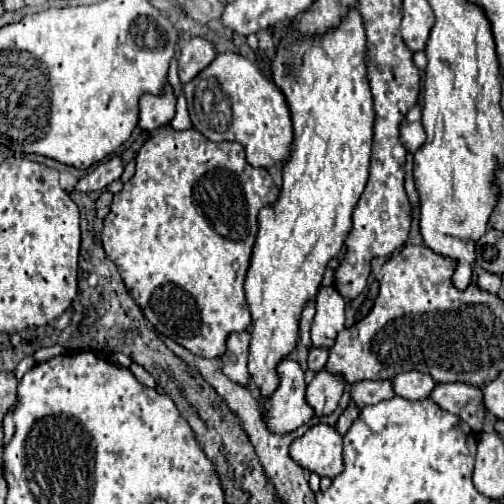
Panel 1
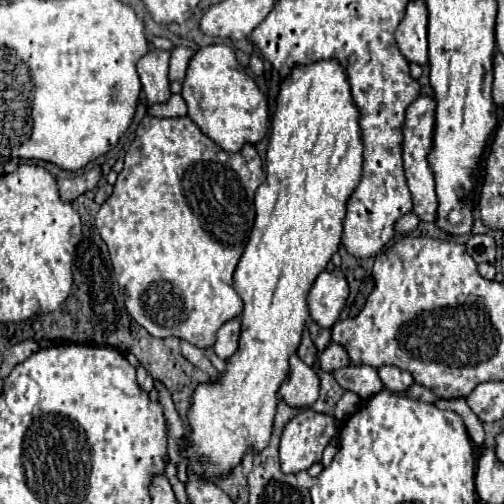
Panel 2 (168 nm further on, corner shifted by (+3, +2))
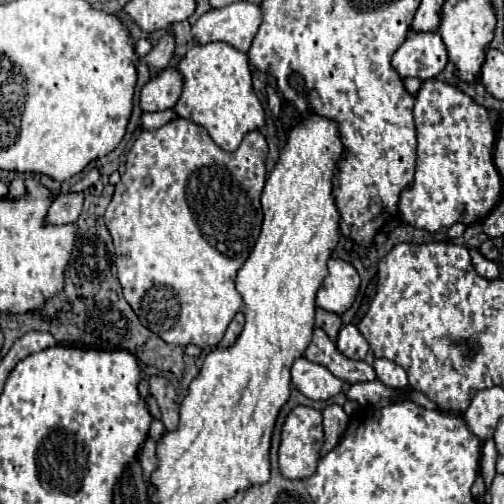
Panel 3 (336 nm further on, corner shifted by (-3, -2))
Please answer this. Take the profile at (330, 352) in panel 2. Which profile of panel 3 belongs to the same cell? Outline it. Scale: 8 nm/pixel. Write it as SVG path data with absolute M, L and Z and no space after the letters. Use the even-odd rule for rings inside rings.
M344 325L340 329L340 335L336 339L336 347L344 357L354 359L354 361L362 361L368 353L368 343L354 325Z

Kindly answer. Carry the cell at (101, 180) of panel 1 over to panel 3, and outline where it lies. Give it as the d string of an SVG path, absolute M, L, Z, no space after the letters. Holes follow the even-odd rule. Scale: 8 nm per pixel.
M84 191L80 193L60 193L54 197L46 221L52 225L66 225L66 223L74 223L82 211L82 203L84 203Z

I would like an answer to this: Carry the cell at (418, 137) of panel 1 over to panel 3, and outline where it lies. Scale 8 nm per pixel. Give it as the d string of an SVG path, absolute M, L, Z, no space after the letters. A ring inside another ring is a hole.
M428 79L414 103L418 159L414 185L400 195L400 217L430 233L446 233L456 221L472 225L486 217L500 197L500 175L492 161L494 127L488 111L456 87Z

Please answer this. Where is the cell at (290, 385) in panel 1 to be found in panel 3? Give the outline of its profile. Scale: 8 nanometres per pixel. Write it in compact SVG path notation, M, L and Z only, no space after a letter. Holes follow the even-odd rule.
M300 357L292 365L292 387L312 401L326 401L342 391L342 381L336 379L326 367L310 363Z

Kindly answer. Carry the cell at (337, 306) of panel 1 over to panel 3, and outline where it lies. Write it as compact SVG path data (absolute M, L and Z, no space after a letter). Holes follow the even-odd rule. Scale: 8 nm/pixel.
M330 259L328 261L328 277L324 279L322 287L318 289L316 295L316 305L324 311L342 315L346 309L352 307L358 287L360 287L360 277L356 269L342 261L342 259Z

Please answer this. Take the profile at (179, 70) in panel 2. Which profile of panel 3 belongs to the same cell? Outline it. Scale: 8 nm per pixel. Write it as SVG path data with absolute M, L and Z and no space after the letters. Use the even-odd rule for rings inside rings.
M176 67L164 69L152 77L140 93L140 105L144 111L164 111L178 103L184 87L184 77Z

